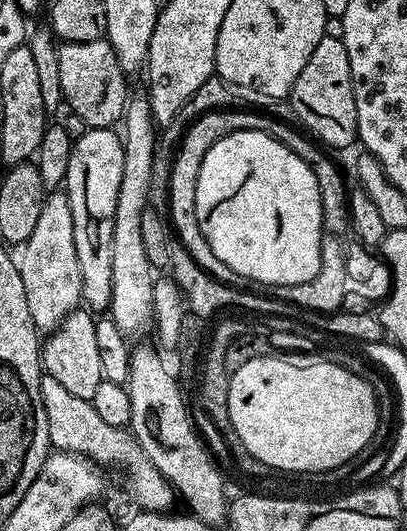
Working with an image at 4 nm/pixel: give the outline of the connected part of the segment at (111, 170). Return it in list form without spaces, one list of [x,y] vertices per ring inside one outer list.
[[[88,128],[81,138],[73,141],[69,154],[69,170],[65,181],[68,204],[73,214],[73,239],[76,243],[77,261],[80,263],[82,303],[88,309],[110,309],[113,294],[113,214],[117,210],[117,189],[121,186],[123,169],[123,142],[118,131],[111,128]]]

